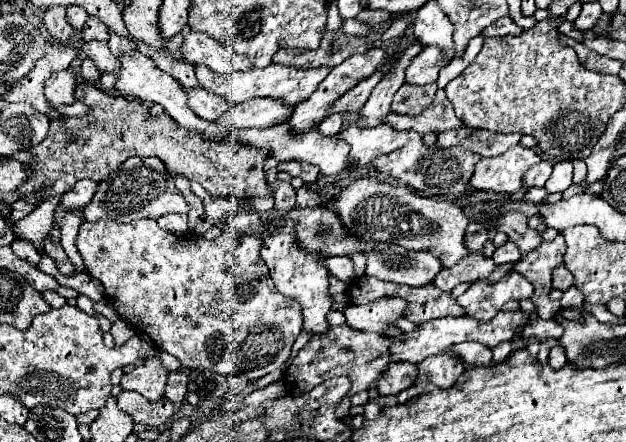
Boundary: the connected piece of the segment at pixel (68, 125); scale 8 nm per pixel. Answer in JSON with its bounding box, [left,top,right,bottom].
[19,83,273,199]

